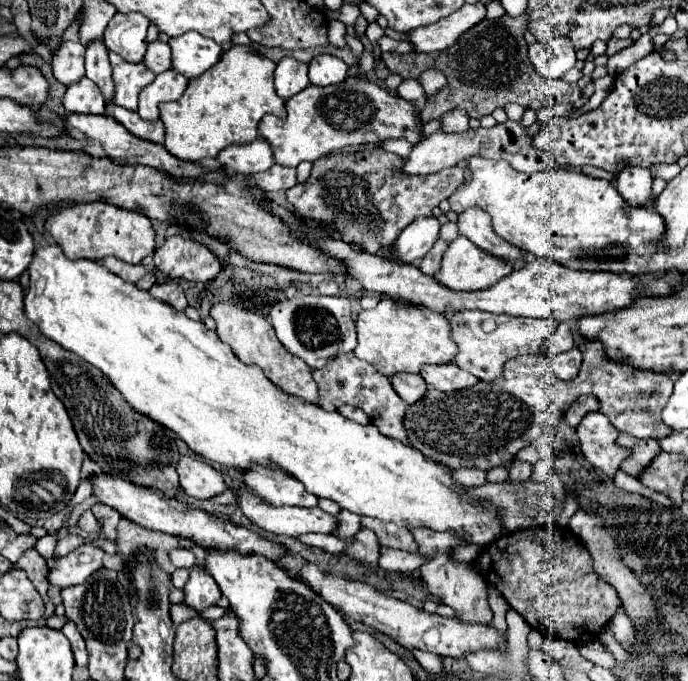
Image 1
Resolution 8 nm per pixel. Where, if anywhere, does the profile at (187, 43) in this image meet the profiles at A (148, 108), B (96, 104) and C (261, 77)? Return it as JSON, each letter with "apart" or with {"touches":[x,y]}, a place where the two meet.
{"A":{"touches":[180,73]},"B":"apart","C":{"touches":[210,67]}}

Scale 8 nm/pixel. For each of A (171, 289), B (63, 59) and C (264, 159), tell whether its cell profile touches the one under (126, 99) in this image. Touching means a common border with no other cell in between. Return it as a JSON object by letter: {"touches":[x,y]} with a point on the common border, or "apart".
{"A":"apart","B":"apart","C":"apart"}

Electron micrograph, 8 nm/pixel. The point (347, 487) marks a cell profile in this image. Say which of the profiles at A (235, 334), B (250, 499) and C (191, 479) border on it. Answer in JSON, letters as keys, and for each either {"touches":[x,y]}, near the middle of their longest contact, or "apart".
{"A":{"touches":[261,371]},"B":{"touches":[276,505]},"C":{"touches":[200,457]}}

